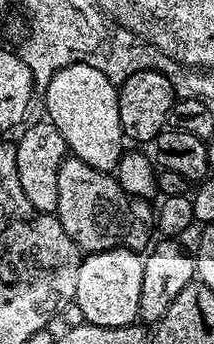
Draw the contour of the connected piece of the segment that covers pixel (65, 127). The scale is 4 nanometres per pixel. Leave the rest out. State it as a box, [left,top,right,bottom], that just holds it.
[44,63,124,174]

